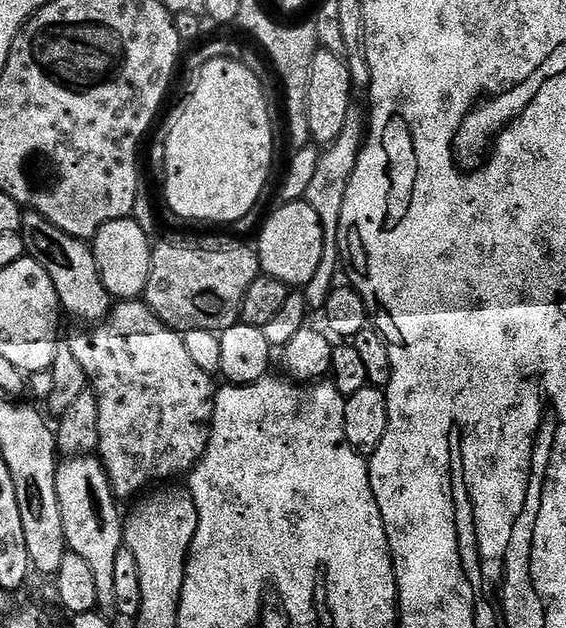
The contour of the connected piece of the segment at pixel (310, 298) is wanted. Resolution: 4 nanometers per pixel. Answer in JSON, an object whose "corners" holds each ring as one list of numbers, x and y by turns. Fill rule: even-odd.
{"corners":[[350,115,346,119,346,127,342,135,333,145,327,146,320,154,320,162,315,172,314,179,310,182,306,199,310,207,314,207,318,219,322,223,324,232,324,250,322,251,322,263,318,263,318,271,314,271,314,279,303,286,304,298,308,301,308,308,312,311,323,310,330,291,334,288,337,280,338,262,340,261,340,220,342,219,342,199,346,199,346,187,350,187,350,175,354,175,354,167,358,163,360,146,366,136,366,125,363,120,359,121,356,115]]}

